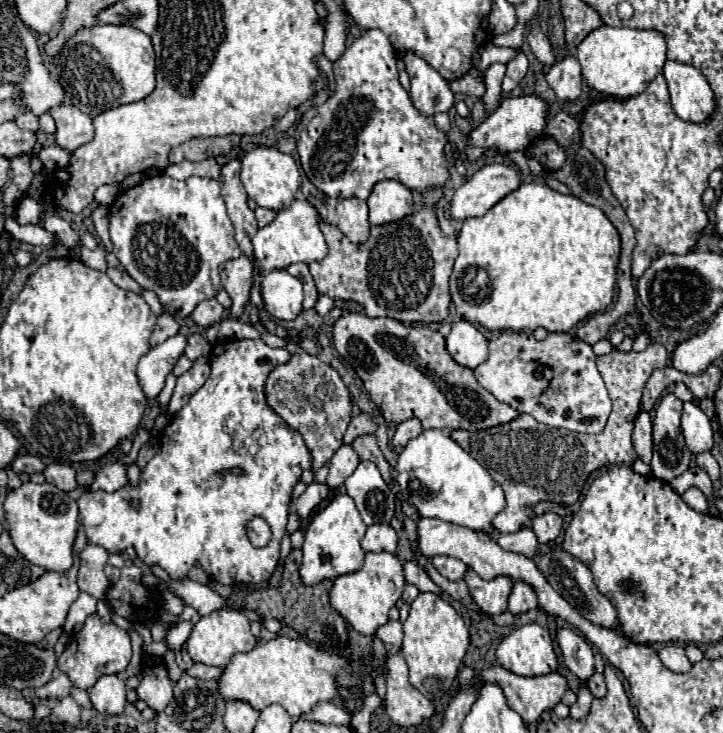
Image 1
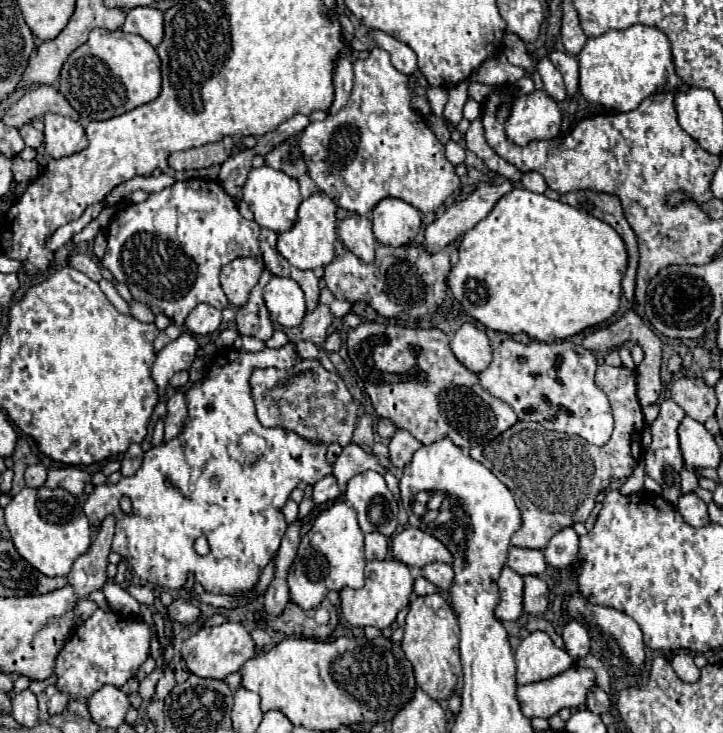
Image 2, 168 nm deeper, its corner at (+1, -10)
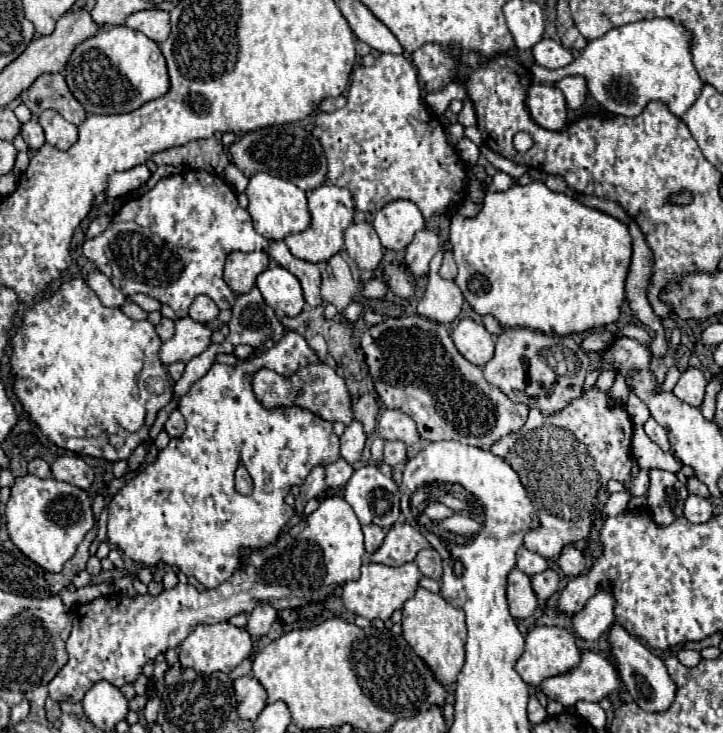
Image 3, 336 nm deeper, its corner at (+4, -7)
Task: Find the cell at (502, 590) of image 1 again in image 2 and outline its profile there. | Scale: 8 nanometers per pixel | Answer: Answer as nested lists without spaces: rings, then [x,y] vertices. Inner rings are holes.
[[[503,566],[495,584],[497,584],[497,588],[501,588],[499,590],[499,604],[495,608],[495,618],[497,620],[521,618],[523,578],[517,572],[513,572],[509,566]]]

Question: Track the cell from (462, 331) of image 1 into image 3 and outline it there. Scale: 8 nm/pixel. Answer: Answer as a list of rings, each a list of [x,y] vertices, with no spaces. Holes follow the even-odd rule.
[[[460,319],[452,331],[452,341],[458,351],[474,365],[486,365],[494,355],[494,339],[482,323],[474,319]]]

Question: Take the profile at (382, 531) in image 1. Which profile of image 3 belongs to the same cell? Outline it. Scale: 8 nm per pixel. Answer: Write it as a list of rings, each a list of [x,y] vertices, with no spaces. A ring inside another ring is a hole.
[[[374,523],[372,525],[366,525],[362,529],[364,529],[364,539],[366,539],[366,553],[374,553],[382,545],[386,533],[384,533],[382,527],[378,527]]]

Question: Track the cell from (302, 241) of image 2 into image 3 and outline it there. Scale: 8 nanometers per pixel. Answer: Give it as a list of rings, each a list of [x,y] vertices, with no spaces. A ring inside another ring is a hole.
[[[324,183],[318,189],[308,193],[308,207],[310,207],[310,215],[312,215],[312,225],[302,233],[294,233],[294,235],[286,237],[284,243],[288,245],[292,255],[296,255],[296,257],[300,257],[304,261],[310,261],[310,263],[328,261],[332,255],[336,255],[342,249],[344,231],[354,221],[354,215],[356,215],[354,197],[344,187],[336,187],[332,183]]]

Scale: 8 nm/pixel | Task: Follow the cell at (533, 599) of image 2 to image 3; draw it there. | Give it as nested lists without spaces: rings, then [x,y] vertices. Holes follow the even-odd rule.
[[[546,569],[544,573],[540,575],[534,575],[532,577],[532,589],[536,591],[536,597],[538,601],[546,601],[552,593],[558,591],[558,573],[554,569]]]

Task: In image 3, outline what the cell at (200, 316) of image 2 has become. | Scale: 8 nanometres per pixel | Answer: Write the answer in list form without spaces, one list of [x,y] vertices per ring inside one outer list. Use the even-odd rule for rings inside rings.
[[[198,295],[190,305],[190,317],[198,323],[210,323],[218,317],[218,307],[208,295]]]

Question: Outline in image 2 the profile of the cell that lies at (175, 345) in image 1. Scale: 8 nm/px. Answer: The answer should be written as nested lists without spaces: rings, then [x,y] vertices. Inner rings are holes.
[[[185,332],[177,340],[169,342],[161,352],[157,352],[155,364],[151,368],[151,378],[157,384],[159,396],[165,394],[165,388],[175,372],[191,368],[197,348],[199,344],[195,342],[195,338]]]

